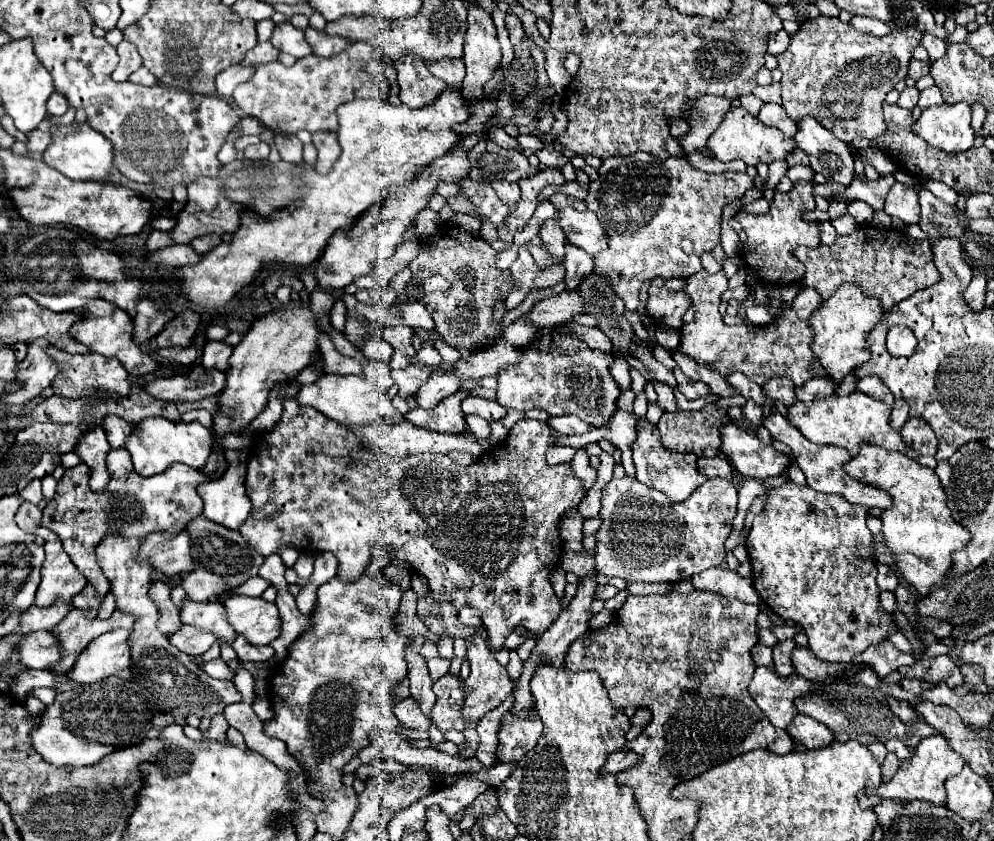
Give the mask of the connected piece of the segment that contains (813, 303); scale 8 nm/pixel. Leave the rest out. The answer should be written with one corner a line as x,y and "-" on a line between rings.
802,289
796,299
792,301
792,309
798,313
798,317
802,319
810,319
812,313
822,305
822,297
816,289

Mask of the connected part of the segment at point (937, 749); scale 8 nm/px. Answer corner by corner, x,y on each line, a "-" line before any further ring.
934,733
934,735
926,737
924,741
920,741
920,745
916,747
908,765
902,765
898,769
898,773
888,783
882,783
878,789
866,789
866,795
878,795
882,799
898,799
898,801
922,799
922,801
932,801
936,805
944,805
946,803
944,781
946,781
946,777
952,775
954,757
958,757
958,755
950,749
944,735

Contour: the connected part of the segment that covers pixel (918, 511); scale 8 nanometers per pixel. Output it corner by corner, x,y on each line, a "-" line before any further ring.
862,445
860,453
848,461
846,471
850,477
878,485
892,495
894,505
892,509
886,509
880,519
886,545
892,549
902,577
920,595
928,595
934,585
946,585
946,573
952,563
950,553
966,547
972,541
972,533
954,521
952,511
946,505
944,487
936,479
934,469
922,467
904,453

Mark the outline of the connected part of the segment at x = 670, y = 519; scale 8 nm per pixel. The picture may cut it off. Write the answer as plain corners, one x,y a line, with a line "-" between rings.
622,477
612,479
602,493
602,525
596,531
596,571
622,577
628,583
676,583
726,559
724,541
732,531
738,489
728,479
708,479
684,503
668,501
660,491

